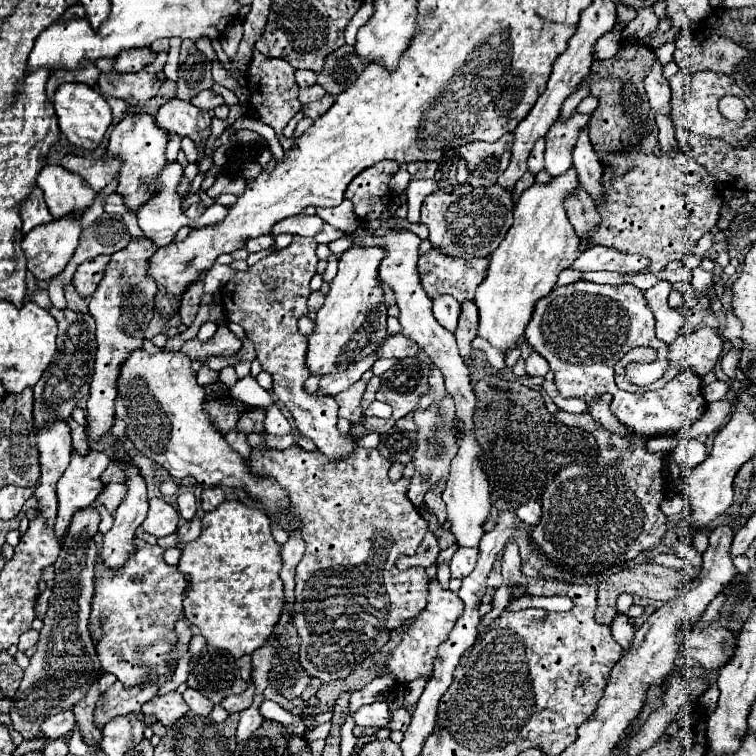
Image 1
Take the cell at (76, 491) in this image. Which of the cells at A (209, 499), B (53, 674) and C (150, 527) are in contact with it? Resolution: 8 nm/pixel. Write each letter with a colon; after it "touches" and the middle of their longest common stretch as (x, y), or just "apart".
A: apart
B: touches (72, 516)
C: apart

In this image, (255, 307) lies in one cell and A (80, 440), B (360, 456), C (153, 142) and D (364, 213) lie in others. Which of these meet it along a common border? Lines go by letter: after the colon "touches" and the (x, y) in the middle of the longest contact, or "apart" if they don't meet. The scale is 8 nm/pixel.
A: apart
B: touches (331, 457)
C: apart
D: apart

